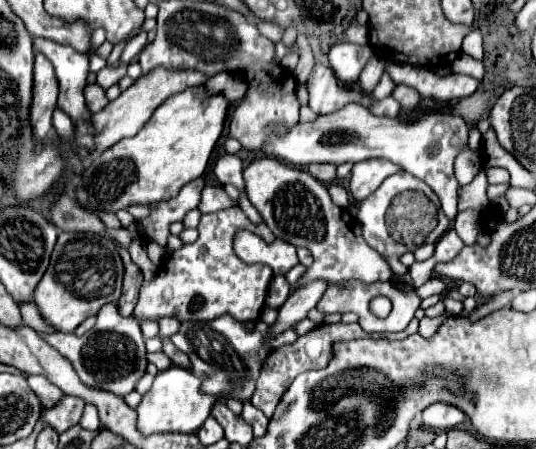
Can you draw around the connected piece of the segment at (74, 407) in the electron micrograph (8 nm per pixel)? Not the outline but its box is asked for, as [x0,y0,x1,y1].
[39,395,85,431]

